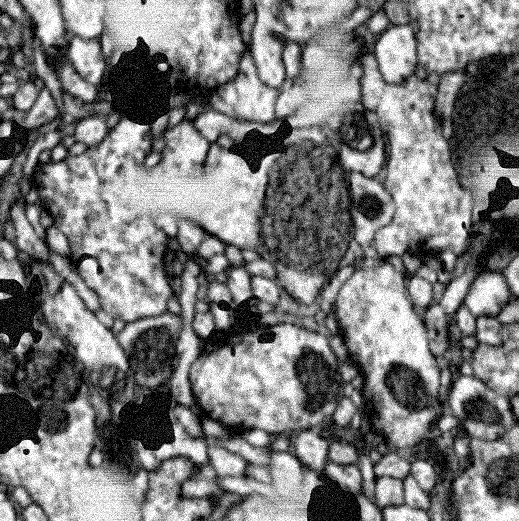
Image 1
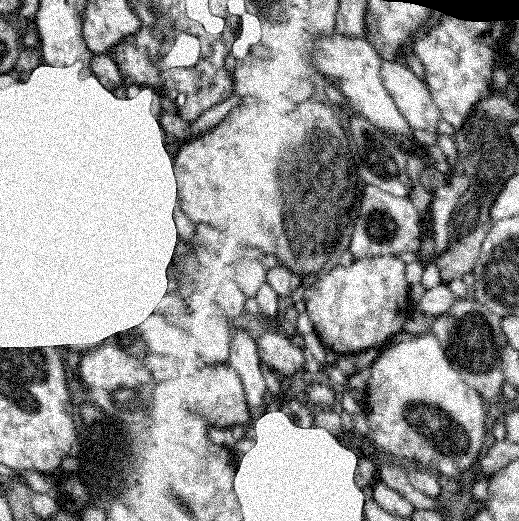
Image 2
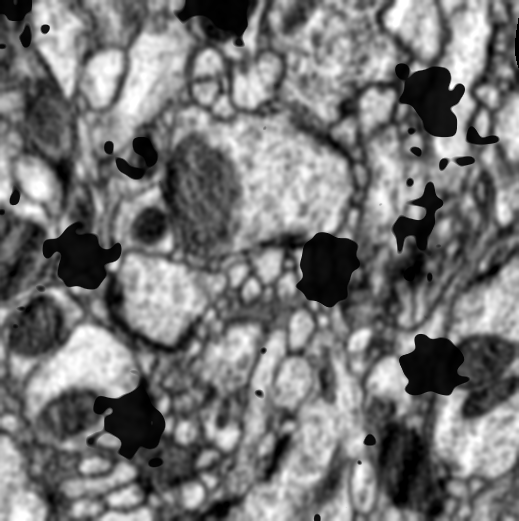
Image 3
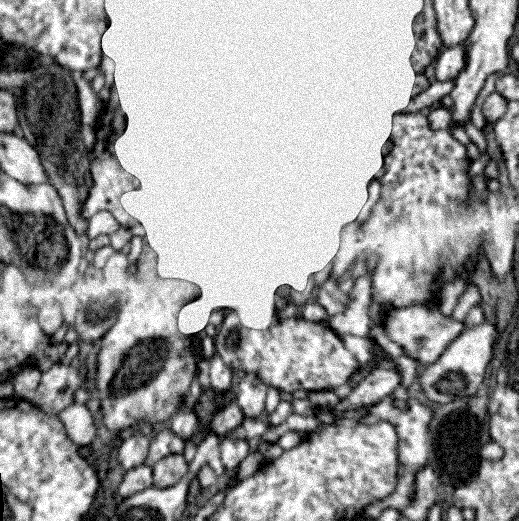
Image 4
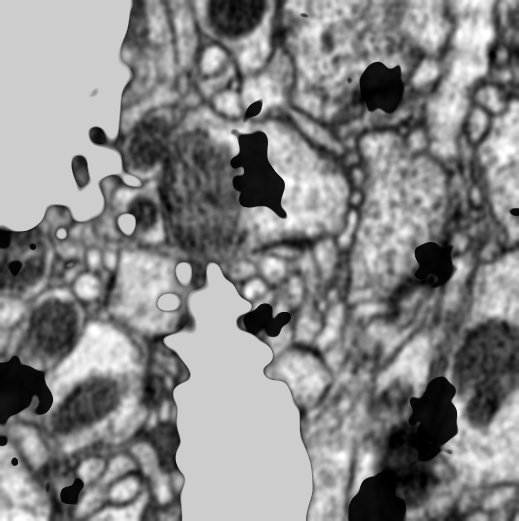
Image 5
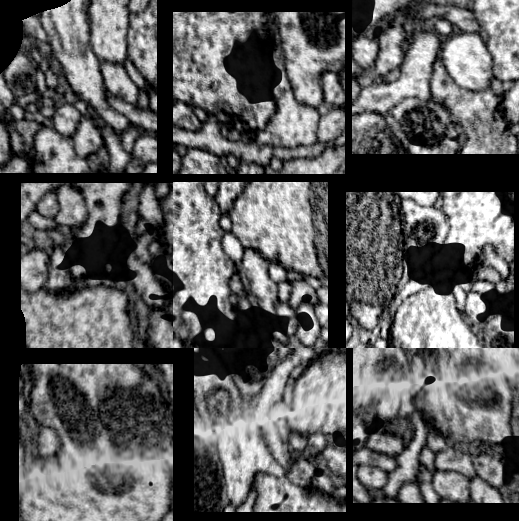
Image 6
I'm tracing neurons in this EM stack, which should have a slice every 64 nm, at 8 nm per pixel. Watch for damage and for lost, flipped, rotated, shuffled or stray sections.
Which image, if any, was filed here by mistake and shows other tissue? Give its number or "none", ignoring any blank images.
none

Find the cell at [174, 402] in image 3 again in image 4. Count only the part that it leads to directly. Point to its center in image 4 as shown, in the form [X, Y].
[307, 355]

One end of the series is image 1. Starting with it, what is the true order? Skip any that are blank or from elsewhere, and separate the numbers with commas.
1, 6, 4, 5, 2, 3

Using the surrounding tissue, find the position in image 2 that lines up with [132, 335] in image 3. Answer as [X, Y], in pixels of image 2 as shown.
[378, 347]

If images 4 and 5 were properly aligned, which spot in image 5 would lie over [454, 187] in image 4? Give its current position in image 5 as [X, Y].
[437, 215]

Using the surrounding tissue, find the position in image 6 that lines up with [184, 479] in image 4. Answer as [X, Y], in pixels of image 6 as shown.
[439, 496]

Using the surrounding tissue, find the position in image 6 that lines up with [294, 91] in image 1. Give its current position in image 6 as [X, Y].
[333, 114]

